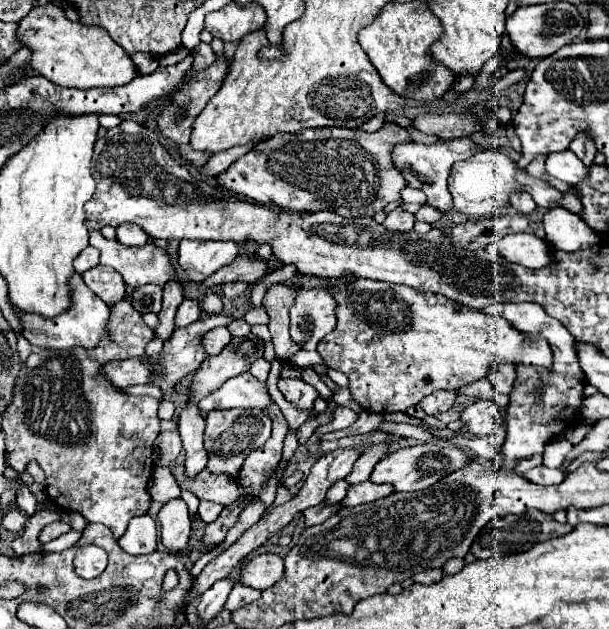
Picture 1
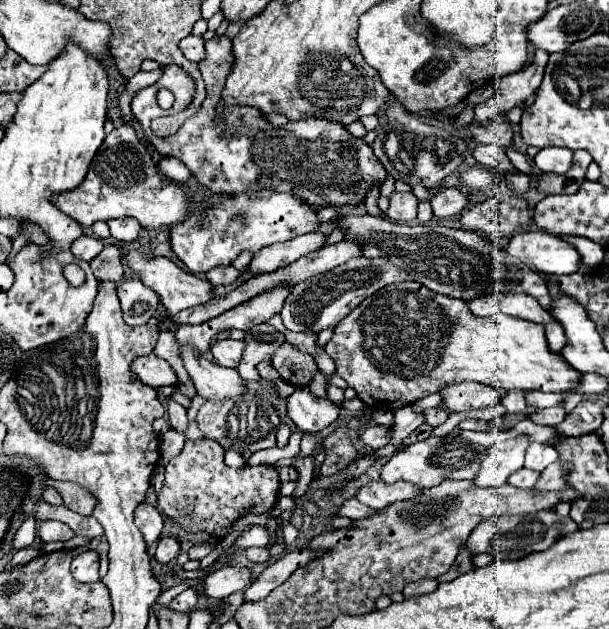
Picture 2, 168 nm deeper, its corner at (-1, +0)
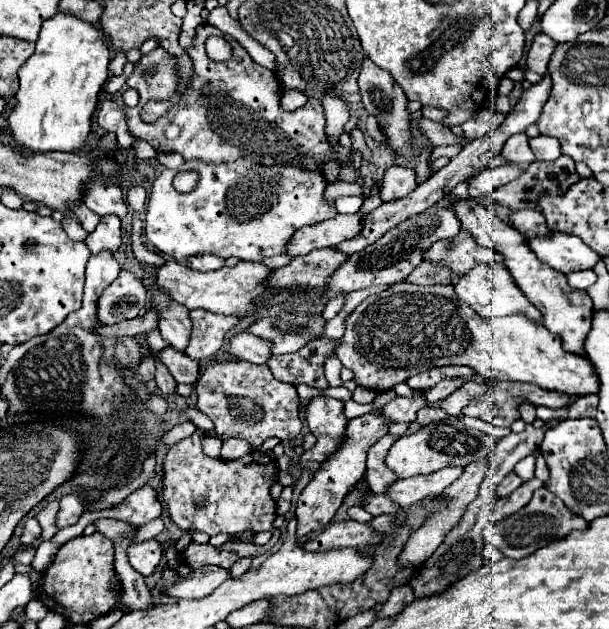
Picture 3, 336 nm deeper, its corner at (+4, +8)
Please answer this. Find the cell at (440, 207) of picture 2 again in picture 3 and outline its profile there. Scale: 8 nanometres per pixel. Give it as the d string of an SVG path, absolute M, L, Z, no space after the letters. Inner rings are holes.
M498 166L498 168L492 168L492 170L484 170L476 176L472 176L468 180L468 192L470 192L470 198L474 200L480 200L484 198L488 192L496 190L498 186L504 186L512 180L516 180L516 174L520 174L520 168L518 166Z

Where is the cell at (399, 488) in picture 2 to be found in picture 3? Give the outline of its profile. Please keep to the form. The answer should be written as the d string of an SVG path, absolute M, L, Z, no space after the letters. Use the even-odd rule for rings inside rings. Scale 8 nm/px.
M444 468L432 474L418 474L412 478L400 478L394 484L390 484L384 492L386 498L396 502L398 506L408 506L414 502L420 502L430 496L442 494L458 476L462 468Z

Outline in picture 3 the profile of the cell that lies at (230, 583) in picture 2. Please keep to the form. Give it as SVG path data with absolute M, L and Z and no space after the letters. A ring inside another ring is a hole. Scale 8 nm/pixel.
M202 566L188 576L180 578L172 586L166 586L164 592L174 598L204 598L214 592L224 580L230 578L230 570L222 566Z

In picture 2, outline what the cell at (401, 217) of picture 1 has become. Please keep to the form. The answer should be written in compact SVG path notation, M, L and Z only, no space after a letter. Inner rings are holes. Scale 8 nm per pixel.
M393 192L391 204L387 210L387 216L391 220L413 220L417 216L417 198L413 192Z

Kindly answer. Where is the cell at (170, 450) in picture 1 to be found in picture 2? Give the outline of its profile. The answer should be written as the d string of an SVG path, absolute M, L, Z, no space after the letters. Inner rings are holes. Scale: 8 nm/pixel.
M171 398L167 400L167 418L169 418L171 428L175 428L175 430L179 430L179 432L183 432L183 430L187 428L187 424L189 424L189 420L187 420L187 410L185 410L181 404L173 402Z

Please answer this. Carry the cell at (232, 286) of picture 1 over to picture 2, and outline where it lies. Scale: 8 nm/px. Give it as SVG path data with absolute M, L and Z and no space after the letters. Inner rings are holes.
M217 266L213 270L209 270L205 274L205 278L213 284L213 286L229 286L239 278L241 272L237 272L233 266Z

